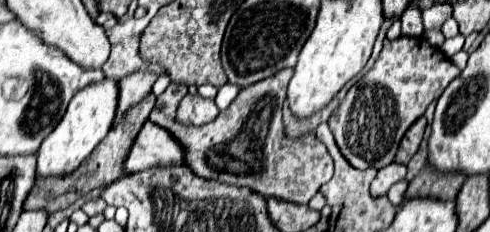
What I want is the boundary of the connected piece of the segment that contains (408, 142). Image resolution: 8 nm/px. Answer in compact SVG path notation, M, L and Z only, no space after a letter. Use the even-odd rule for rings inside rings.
M420 117L420 119L416 119L412 123L412 127L406 131L406 135L400 141L400 147L398 147L398 153L396 153L396 161L398 163L408 163L412 159L412 155L420 147L424 129L426 129L426 117Z

